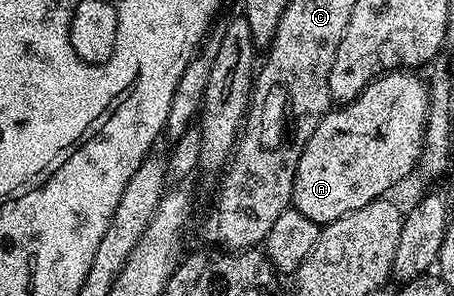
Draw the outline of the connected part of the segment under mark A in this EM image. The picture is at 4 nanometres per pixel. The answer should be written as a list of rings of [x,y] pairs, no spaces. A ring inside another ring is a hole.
[[[404,69],[385,72],[368,84],[361,94],[353,99],[353,101],[332,109],[322,116],[316,133],[312,133],[312,137],[308,137],[308,145],[304,145],[304,153],[300,153],[300,165],[296,165],[296,173],[294,174],[294,198],[292,200],[292,205],[300,213],[304,213],[304,217],[308,217],[312,222],[319,225],[325,225],[332,221],[336,221],[340,217],[344,217],[348,213],[352,213],[356,209],[368,205],[374,199],[383,198],[387,193],[390,193],[390,190],[392,190],[401,179],[408,178],[413,171],[416,171],[418,167],[418,158],[422,155],[422,138],[426,132],[430,92],[429,86],[425,83],[425,80],[420,80],[414,75],[417,74]]]

